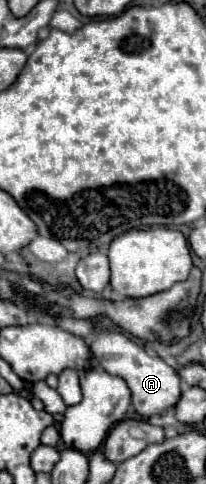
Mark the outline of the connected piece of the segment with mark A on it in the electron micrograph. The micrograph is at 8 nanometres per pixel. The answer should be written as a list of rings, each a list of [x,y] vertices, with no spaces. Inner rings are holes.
[[[95,326],[93,332],[95,332],[95,340],[89,344],[89,352],[93,360],[99,366],[103,366],[103,370],[107,370],[109,374],[117,374],[127,382],[133,398],[133,408],[139,416],[149,418],[177,404],[177,398],[181,396],[181,380],[165,360],[161,360],[159,356],[151,356],[141,344],[129,340],[121,332],[107,330],[101,326]]]

